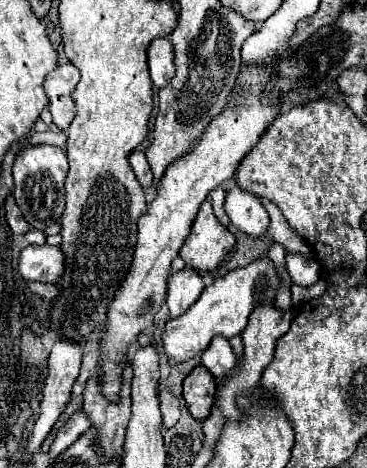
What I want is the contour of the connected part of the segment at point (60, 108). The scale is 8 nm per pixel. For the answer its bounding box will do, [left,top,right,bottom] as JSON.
[45,63,79,131]

